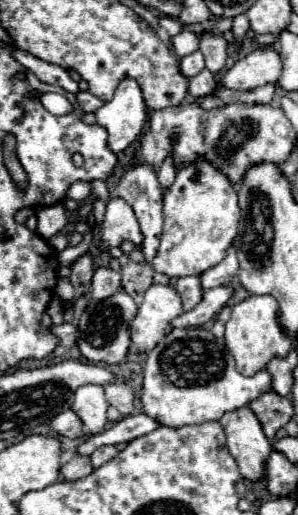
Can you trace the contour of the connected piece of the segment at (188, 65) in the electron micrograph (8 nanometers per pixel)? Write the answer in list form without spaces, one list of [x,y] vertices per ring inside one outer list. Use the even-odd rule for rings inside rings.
[[[194,51],[194,53],[180,59],[180,73],[188,79],[198,75],[202,69],[204,69],[204,57],[200,51]]]

